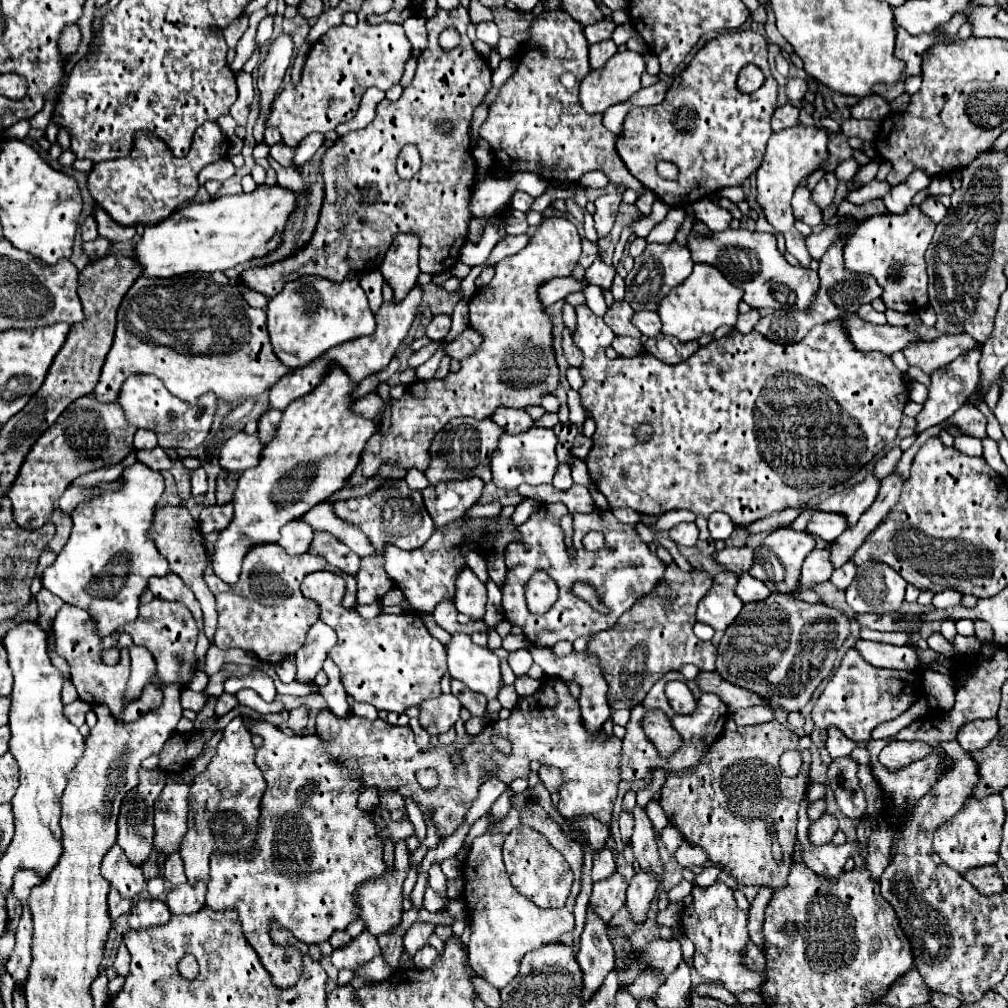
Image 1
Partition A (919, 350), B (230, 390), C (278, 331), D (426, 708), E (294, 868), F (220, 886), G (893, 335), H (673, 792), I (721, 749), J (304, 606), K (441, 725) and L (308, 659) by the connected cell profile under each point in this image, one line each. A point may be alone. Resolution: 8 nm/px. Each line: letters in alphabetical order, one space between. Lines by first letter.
A
B
C
D K
E F
G
H I
J
L

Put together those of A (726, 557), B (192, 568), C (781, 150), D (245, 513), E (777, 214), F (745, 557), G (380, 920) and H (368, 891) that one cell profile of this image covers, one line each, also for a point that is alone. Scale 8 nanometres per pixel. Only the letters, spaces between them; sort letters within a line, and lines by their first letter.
A F
B
C E
D
G H

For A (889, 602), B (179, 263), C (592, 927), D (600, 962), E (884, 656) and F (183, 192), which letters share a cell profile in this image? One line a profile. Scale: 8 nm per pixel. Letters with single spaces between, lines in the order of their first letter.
A
B
C D
E
F

